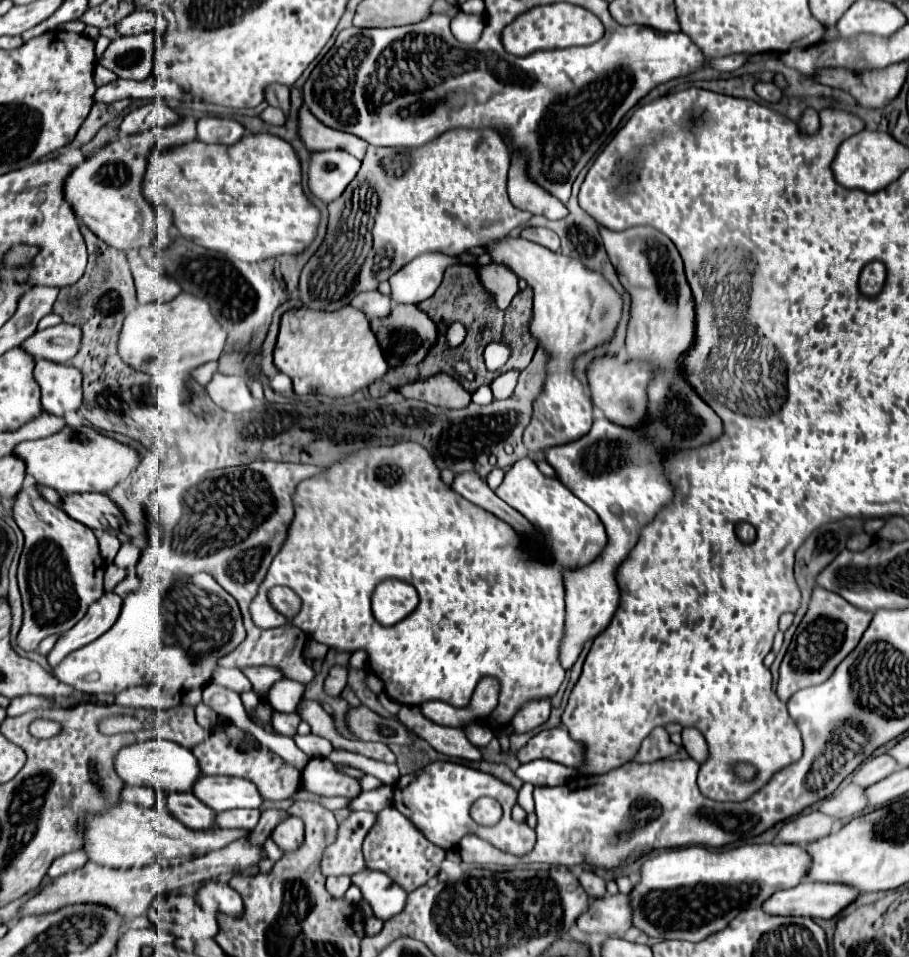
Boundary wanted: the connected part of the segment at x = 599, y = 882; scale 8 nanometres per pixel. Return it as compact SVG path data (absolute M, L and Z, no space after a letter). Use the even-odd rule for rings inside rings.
M589 869L581 871L579 881L581 881L581 885L585 887L585 891L591 899L599 899L599 897L607 895L607 881L601 879L599 875L595 875L593 871L589 871Z

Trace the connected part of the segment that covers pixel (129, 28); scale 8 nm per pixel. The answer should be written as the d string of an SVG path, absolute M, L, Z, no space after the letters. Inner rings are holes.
M133 11L131 15L123 17L115 27L119 35L139 35L139 33L153 32L156 42L163 43L165 27L168 27L168 21L163 17L151 13L151 11Z

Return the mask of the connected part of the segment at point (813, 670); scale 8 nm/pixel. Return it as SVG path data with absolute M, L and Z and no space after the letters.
M815 587L809 603L809 611L805 613L801 625L797 627L795 641L791 641L791 647L785 659L781 661L779 685L777 685L779 699L787 703L795 691L811 685L819 685L827 677L831 677L835 667L855 649L861 635L869 627L871 617L873 613L853 607L837 593L831 593L823 587Z

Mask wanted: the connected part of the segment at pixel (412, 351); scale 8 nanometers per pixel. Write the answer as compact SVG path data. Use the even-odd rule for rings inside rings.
M403 303L395 305L391 309L391 315L387 315L387 319L375 321L373 331L377 335L377 341L379 341L383 355L391 367L395 367L399 363L407 363L407 365L421 363L437 339L435 323L417 305L403 305Z

